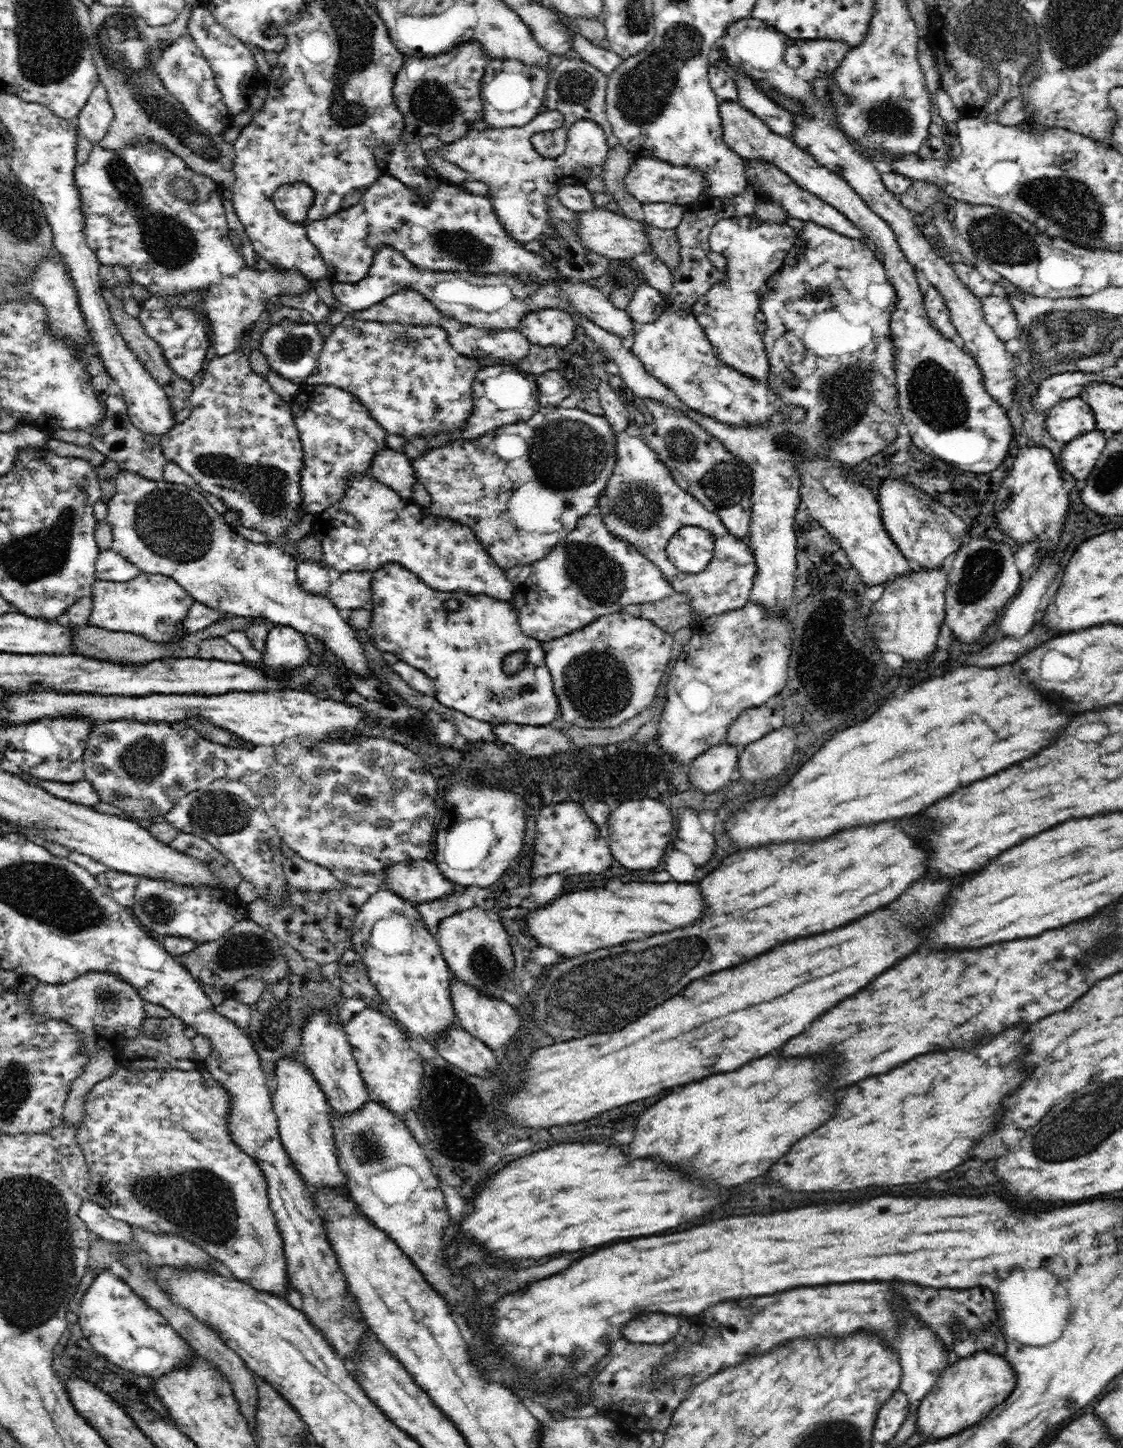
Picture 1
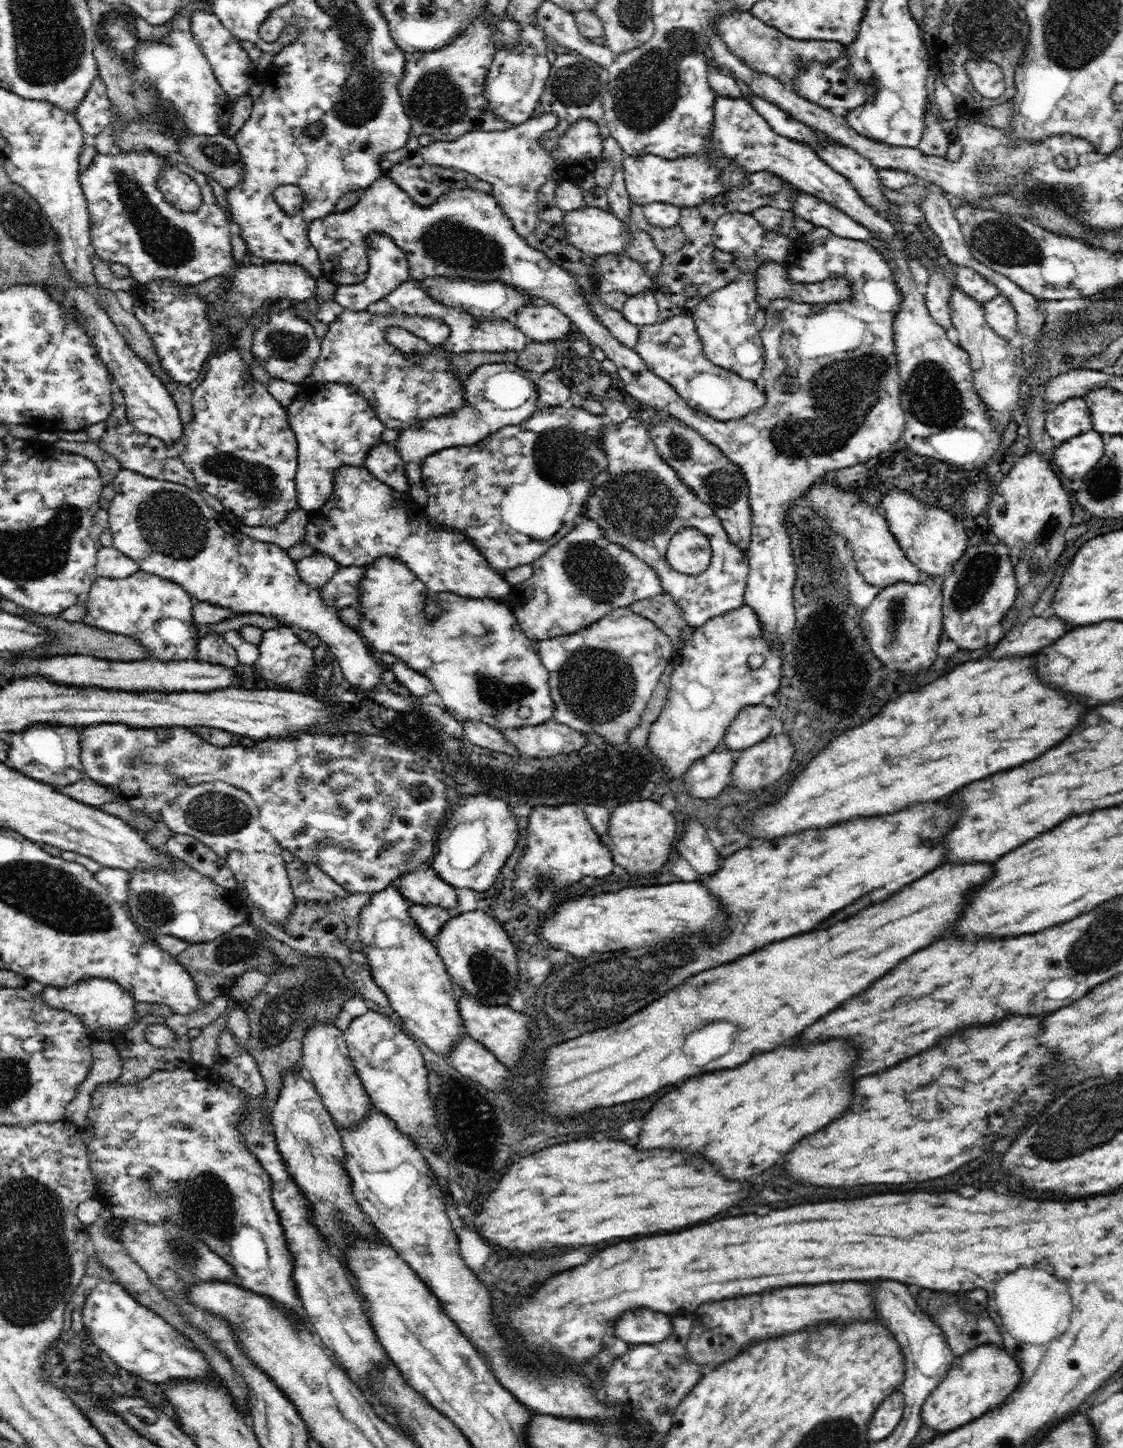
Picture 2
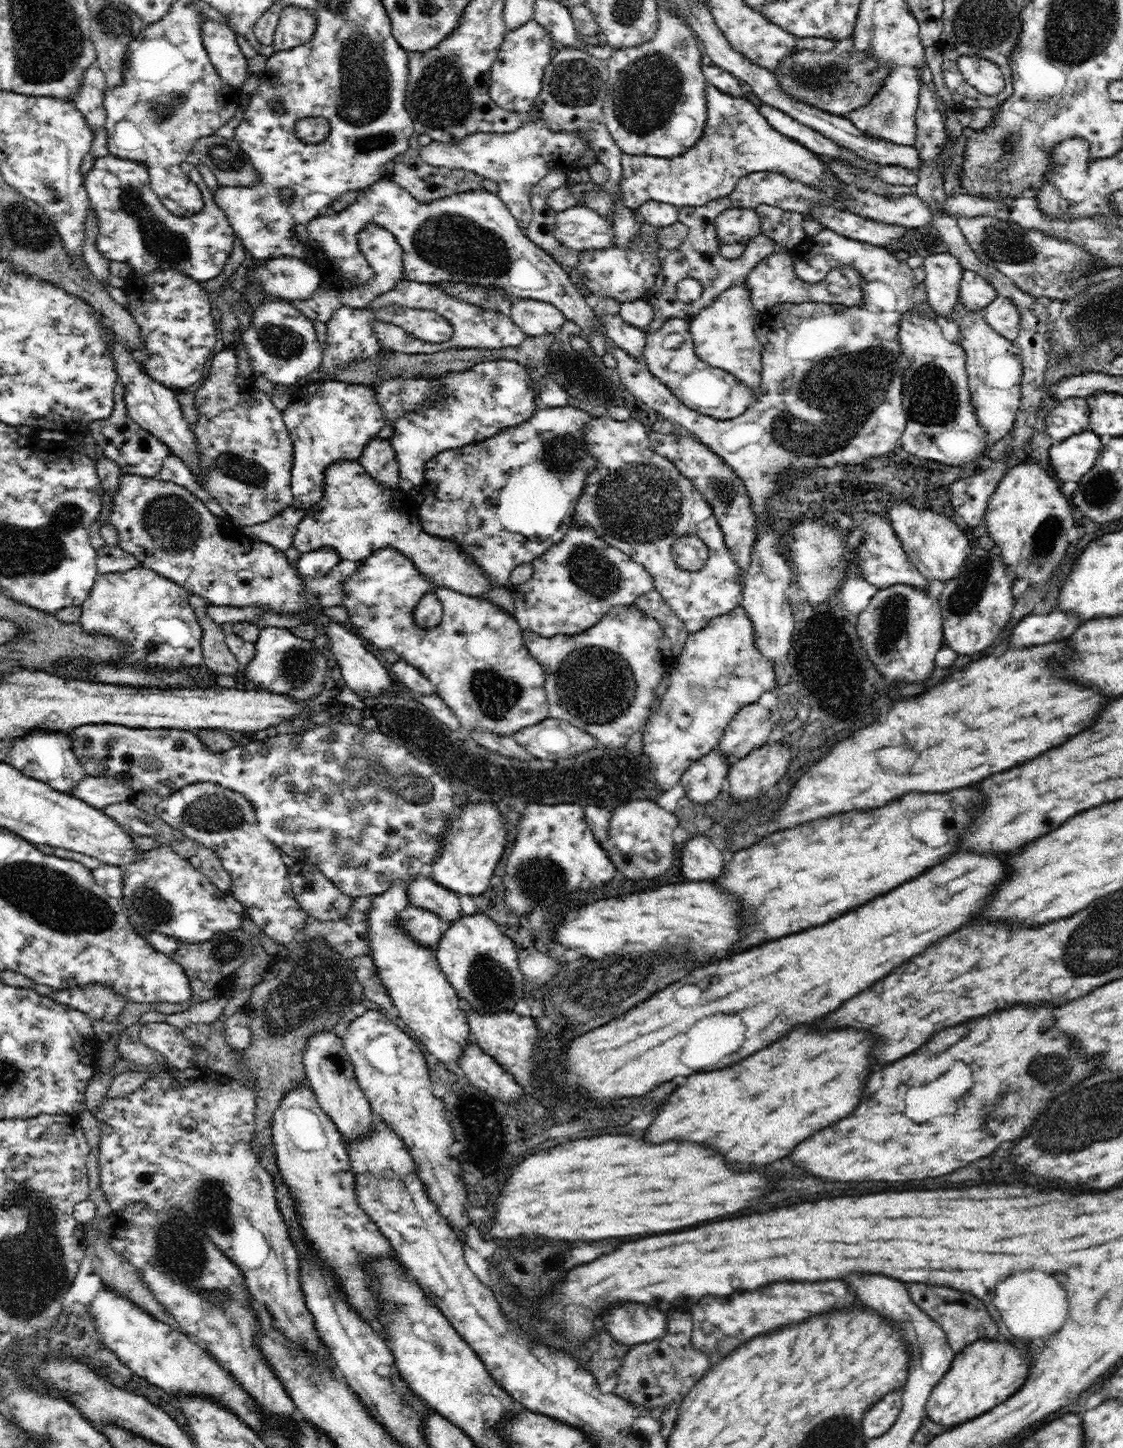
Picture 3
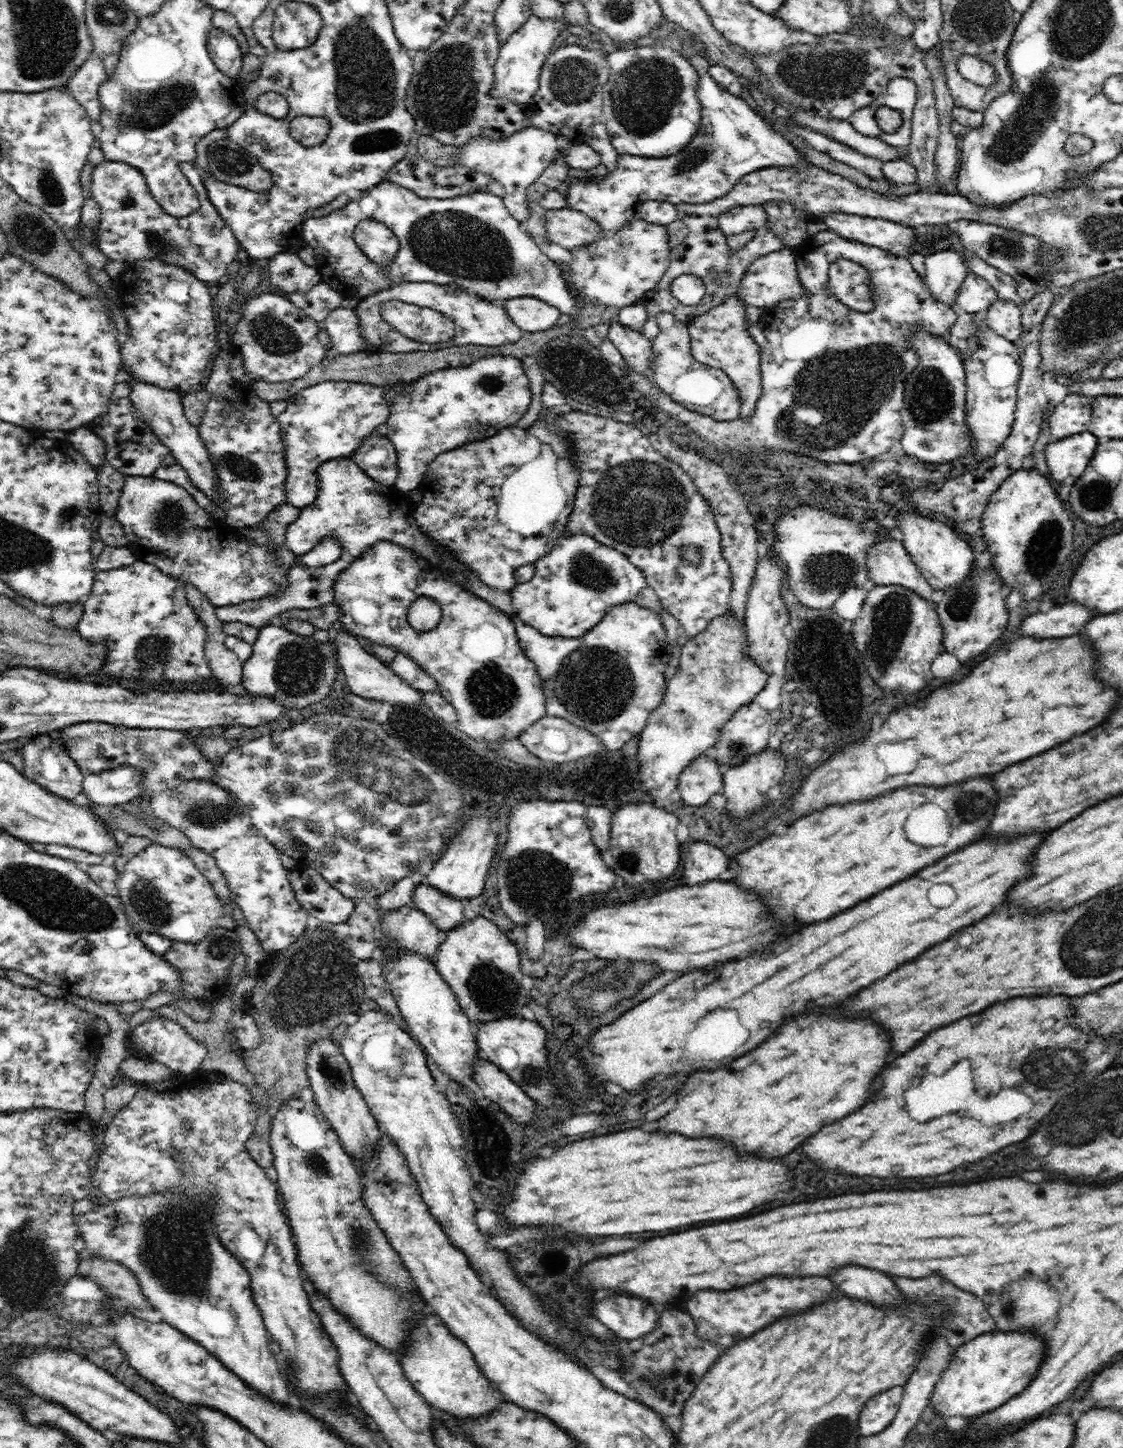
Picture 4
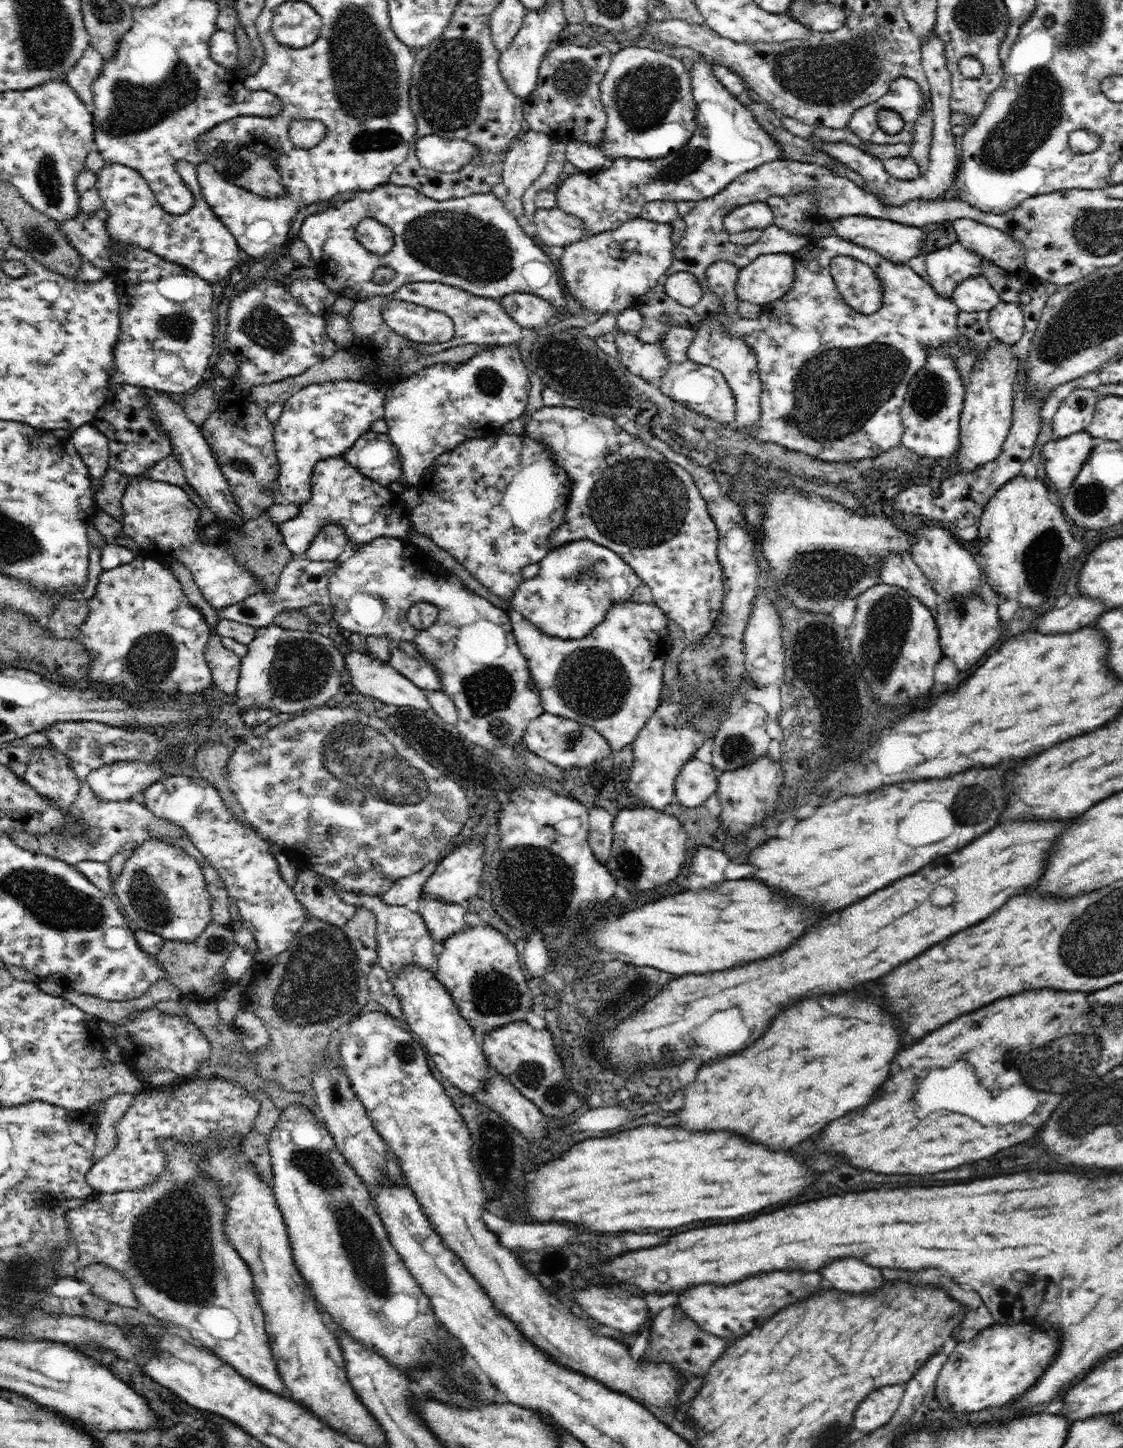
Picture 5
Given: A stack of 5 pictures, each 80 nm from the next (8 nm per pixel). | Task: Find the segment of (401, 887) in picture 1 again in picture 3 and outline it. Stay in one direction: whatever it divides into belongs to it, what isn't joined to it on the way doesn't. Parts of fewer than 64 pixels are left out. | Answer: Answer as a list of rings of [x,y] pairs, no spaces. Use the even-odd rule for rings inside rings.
[[[414,877],[412,882],[407,884],[407,895],[409,898],[409,905],[422,908],[423,910],[428,910],[429,912],[434,912],[438,917],[440,917],[440,920],[445,921],[445,926],[450,924],[453,920],[463,916],[458,899],[459,894],[446,889],[446,887],[435,882],[430,877]]]

